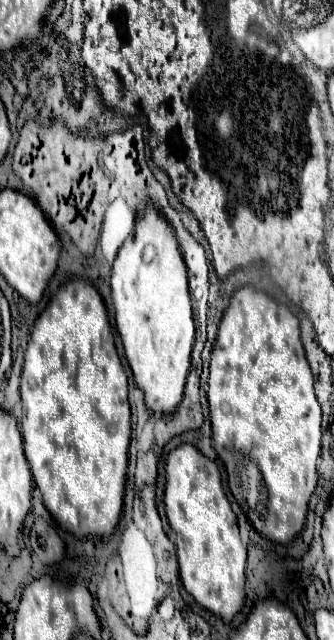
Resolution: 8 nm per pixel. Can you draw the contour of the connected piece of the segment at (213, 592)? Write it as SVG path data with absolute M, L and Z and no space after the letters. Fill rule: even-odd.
M194 445L176 447L164 469L164 509L176 539L182 585L204 609L230 621L244 605L248 549L240 539L236 515L222 489L220 471Z

